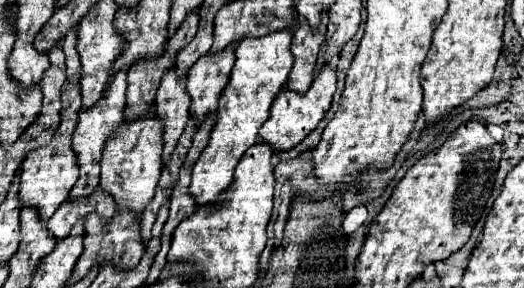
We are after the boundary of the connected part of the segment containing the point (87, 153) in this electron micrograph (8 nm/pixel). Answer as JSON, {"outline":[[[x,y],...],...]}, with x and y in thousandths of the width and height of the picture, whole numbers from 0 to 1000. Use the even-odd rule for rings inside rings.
{"outline":[[[225,243],[210,264],[206,306],[195,319],[195,340],[168,375],[156,375],[149,389],[149,438],[141,451],[141,479],[137,479],[137,521],[145,528],[149,549],[149,576],[153,576],[153,618],[141,639],[141,653],[134,660],[134,688],[153,688],[153,681],[172,681],[179,667],[179,653],[187,646],[191,625],[191,549],[195,549],[195,521],[198,500],[206,486],[206,472],[214,465],[214,451],[225,438],[225,424],[233,424],[237,410],[237,326],[240,326],[240,243]]]}

